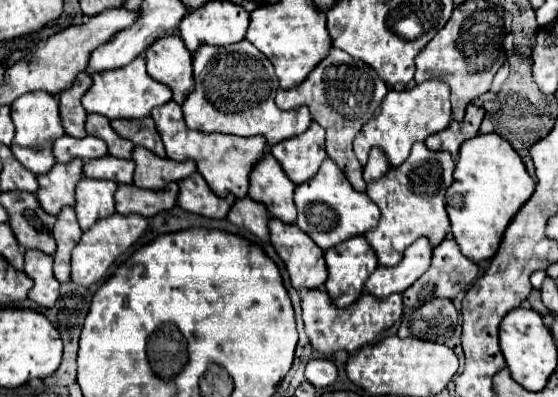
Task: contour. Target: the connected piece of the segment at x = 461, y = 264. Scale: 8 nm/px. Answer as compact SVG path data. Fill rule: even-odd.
M447 237L443 243L435 247L431 267L425 271L419 283L411 285L403 293L403 305L415 307L421 287L429 281L437 283L435 297L453 299L459 291L465 291L477 279L477 275L479 267L459 251L459 245L455 243L453 237Z

